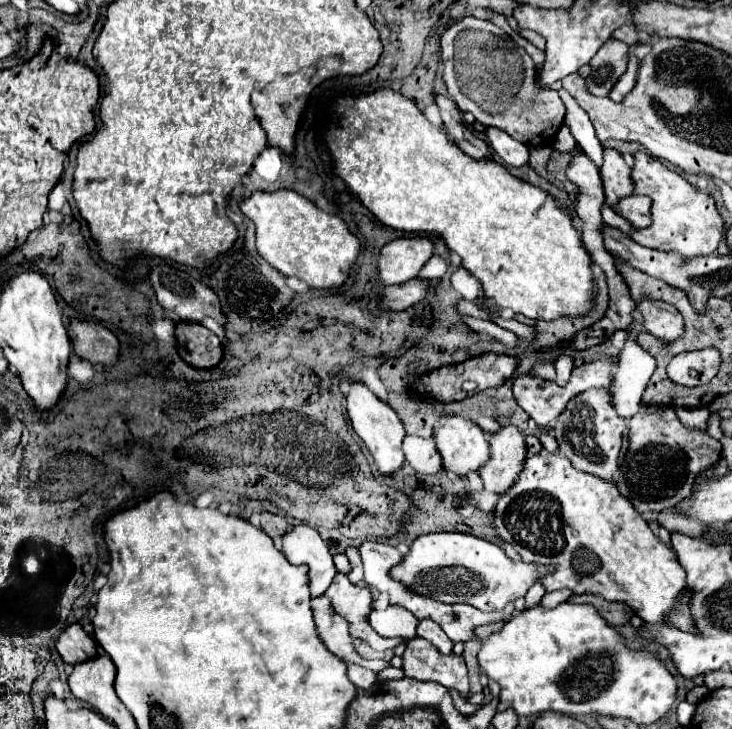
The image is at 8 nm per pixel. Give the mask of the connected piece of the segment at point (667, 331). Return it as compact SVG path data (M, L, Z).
M645 299L639 303L639 311L643 315L643 325L647 333L663 341L673 341L683 335L683 317L673 305Z

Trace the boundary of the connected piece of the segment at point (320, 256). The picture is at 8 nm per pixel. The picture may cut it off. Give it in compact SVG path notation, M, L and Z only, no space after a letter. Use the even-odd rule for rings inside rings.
M279 189L279 191L255 191L251 197L241 201L241 211L247 219L255 223L255 239L257 239L257 251L259 255L273 265L277 271L283 275L295 275L301 281L305 281L309 287L317 289L329 289L329 287L339 287L345 283L351 265L357 259L359 253L359 239L351 235L343 219L337 215L329 215L323 209L315 207L309 199L303 195L291 191L291 189Z

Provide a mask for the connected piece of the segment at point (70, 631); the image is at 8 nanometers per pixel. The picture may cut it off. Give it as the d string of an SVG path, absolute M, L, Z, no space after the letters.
M79 623L69 625L57 639L57 651L63 657L65 663L79 663L79 661L87 661L87 657L95 657L97 655L97 647L95 641L89 633L85 633L85 629Z

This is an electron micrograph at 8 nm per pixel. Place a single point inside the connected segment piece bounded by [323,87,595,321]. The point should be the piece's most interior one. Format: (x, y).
(511, 235)

